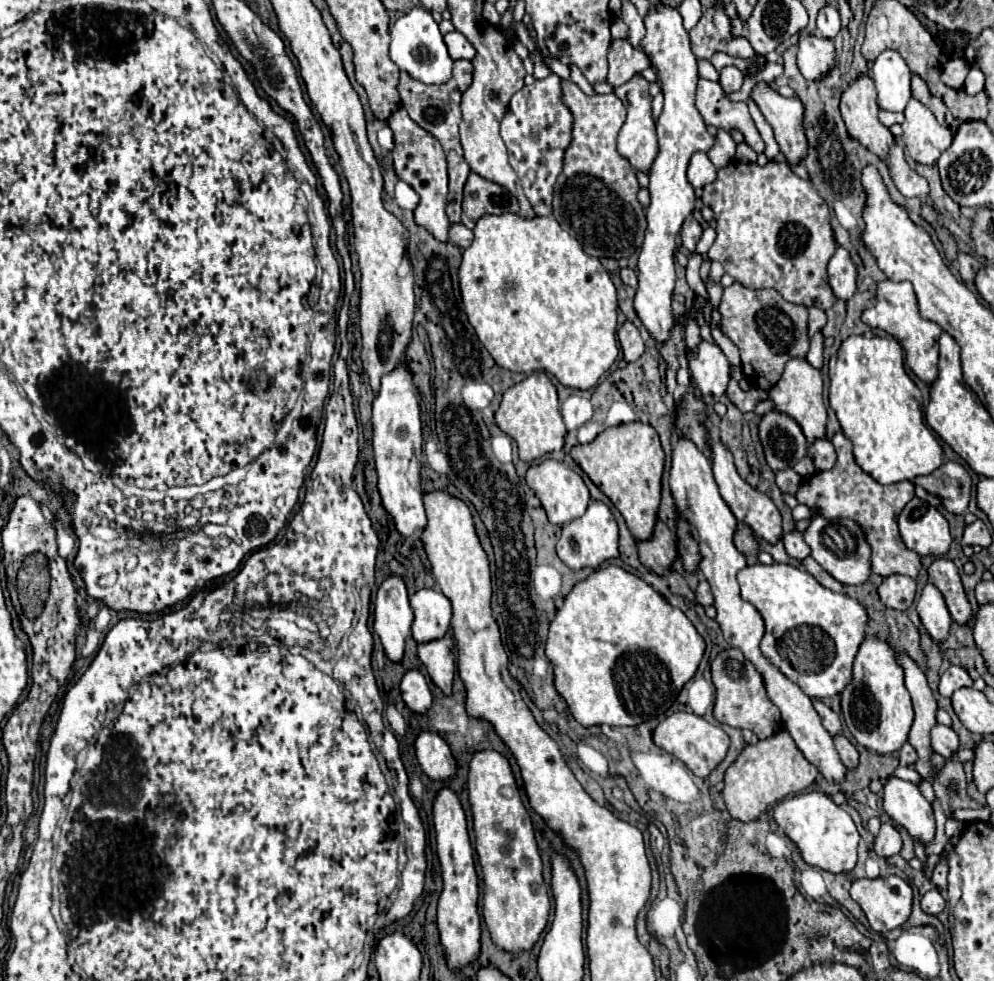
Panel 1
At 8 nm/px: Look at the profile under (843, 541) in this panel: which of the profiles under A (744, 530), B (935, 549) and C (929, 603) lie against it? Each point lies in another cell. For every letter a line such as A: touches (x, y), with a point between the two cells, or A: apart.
A: apart
B: apart
C: apart

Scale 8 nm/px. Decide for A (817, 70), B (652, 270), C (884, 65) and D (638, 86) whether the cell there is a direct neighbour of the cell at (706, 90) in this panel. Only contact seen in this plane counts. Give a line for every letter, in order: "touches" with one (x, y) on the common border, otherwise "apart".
A: apart
B: touches (695, 104)
C: apart
D: apart

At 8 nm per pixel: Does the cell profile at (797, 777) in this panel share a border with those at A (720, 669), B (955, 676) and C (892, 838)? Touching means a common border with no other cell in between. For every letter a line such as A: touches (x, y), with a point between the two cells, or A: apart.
A: touches (771, 735)
B: apart
C: apart

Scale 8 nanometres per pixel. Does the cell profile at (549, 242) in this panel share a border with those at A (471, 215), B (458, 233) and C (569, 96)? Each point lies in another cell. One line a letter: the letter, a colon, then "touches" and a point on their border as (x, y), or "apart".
A: touches (494, 214)
B: touches (471, 240)
C: touches (581, 246)

